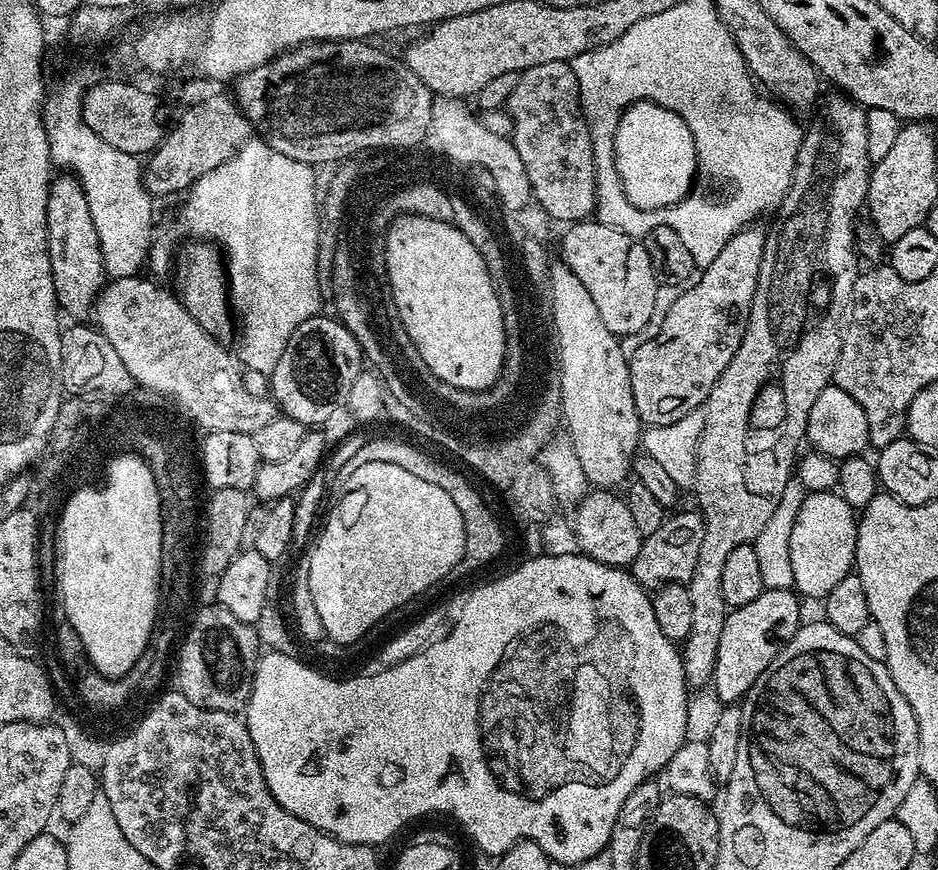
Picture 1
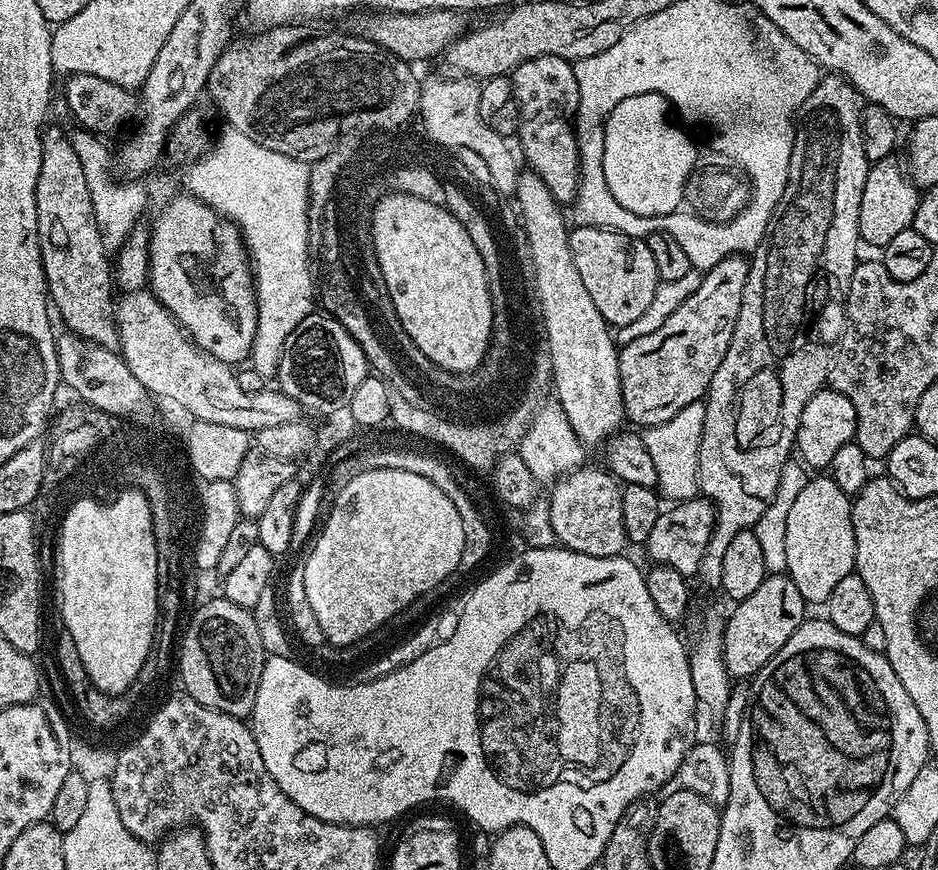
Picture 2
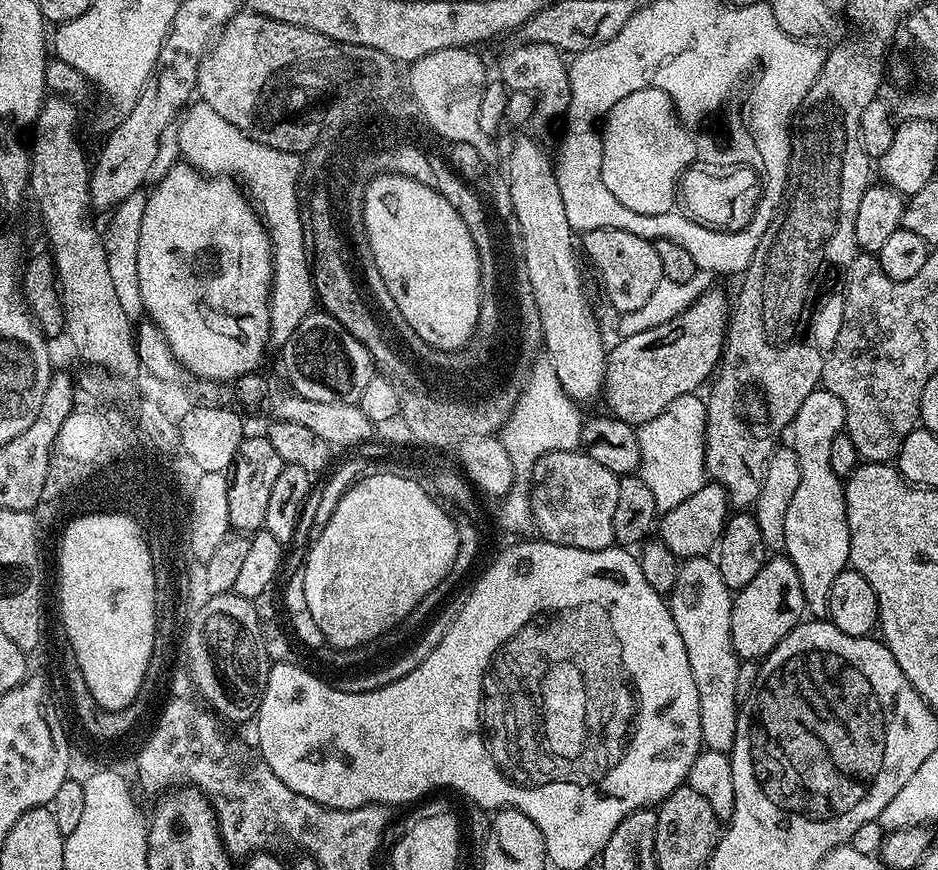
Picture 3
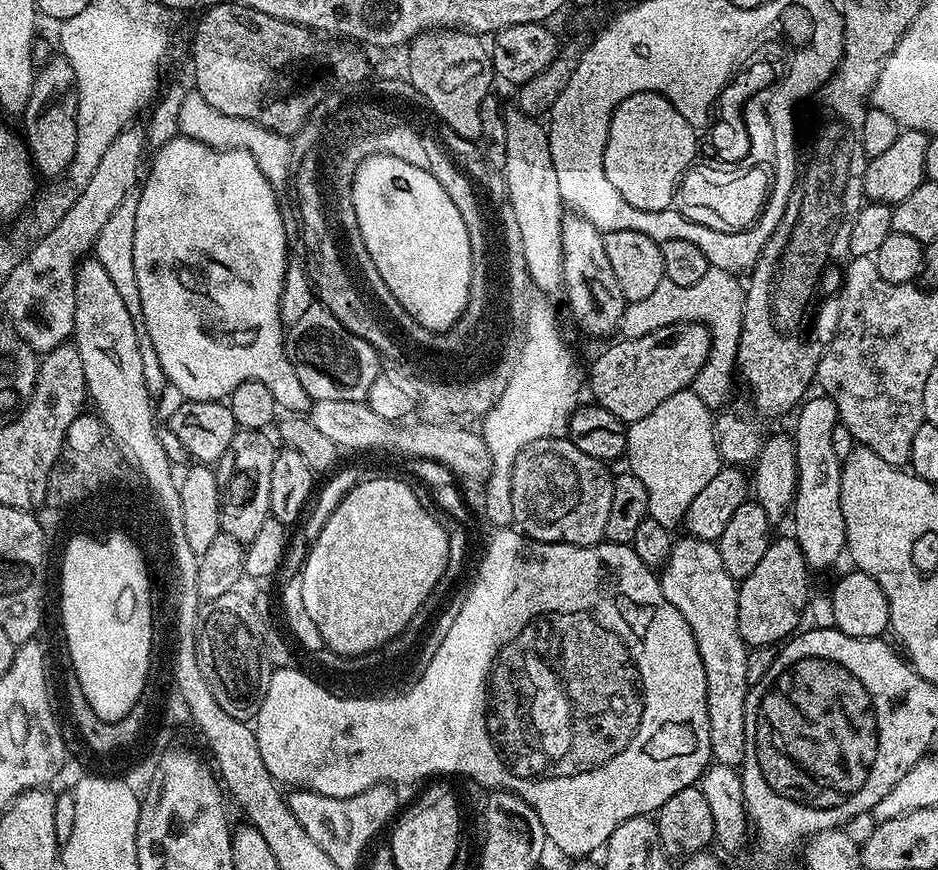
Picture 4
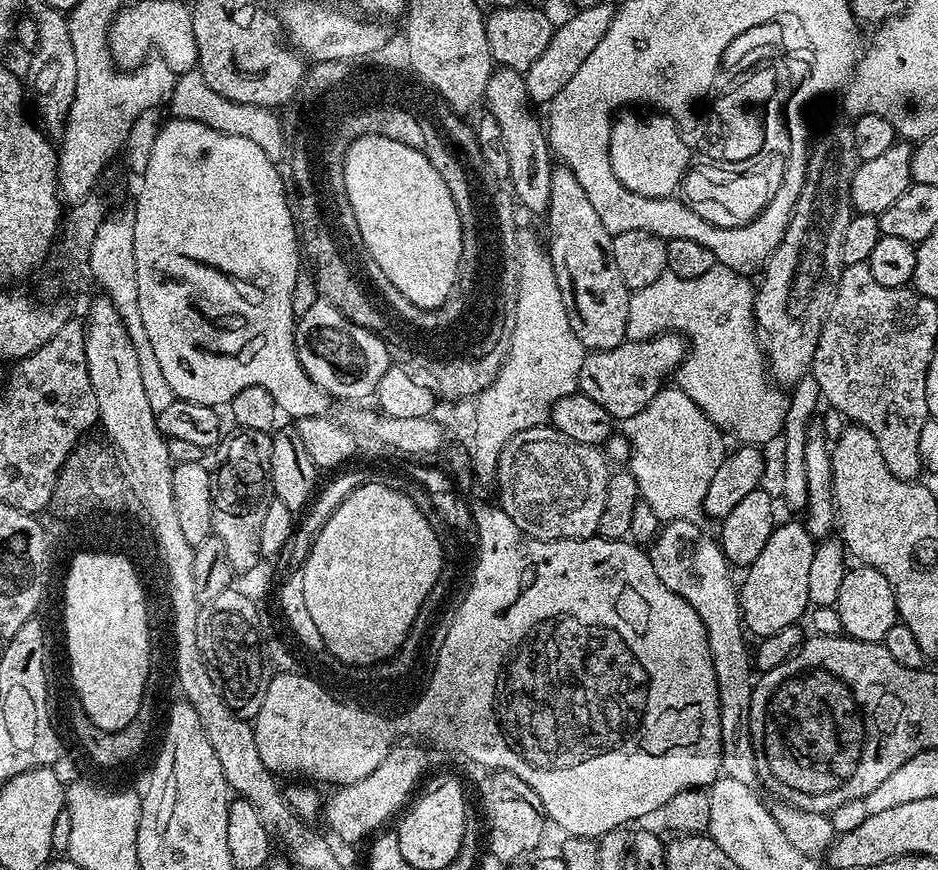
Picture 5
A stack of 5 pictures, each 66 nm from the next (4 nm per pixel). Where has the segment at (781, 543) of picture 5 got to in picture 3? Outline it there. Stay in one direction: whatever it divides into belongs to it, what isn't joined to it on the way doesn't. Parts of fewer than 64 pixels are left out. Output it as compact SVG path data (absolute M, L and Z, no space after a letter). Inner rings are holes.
M776 554L764 561L750 586L739 589L732 601L730 638L741 661L763 661L805 619L806 609L798 570L787 555Z

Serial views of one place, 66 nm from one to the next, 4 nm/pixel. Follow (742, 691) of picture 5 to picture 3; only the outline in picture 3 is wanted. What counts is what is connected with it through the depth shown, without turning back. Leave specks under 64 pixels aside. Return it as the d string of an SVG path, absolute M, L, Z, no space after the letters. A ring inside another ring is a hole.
M694 556L679 565L677 582L670 593L670 607L678 634L682 634L682 642L690 658L694 684L698 686L703 747L713 752L731 753L736 737L738 701L742 696L738 690L738 670L742 661L730 638L733 599L733 589L722 582L720 566L715 559Z

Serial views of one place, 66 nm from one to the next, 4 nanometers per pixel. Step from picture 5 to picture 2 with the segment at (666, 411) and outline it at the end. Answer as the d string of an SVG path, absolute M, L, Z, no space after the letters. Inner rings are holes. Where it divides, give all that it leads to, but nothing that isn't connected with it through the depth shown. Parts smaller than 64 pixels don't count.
M695 400L690 402L690 406L682 406L682 410L678 410L678 414L670 418L670 422L662 422L653 428L643 429L642 435L646 442L646 450L650 450L654 471L658 474L656 488L665 501L692 500L698 494L700 487L698 450L702 442L702 426L705 422L704 400Z

